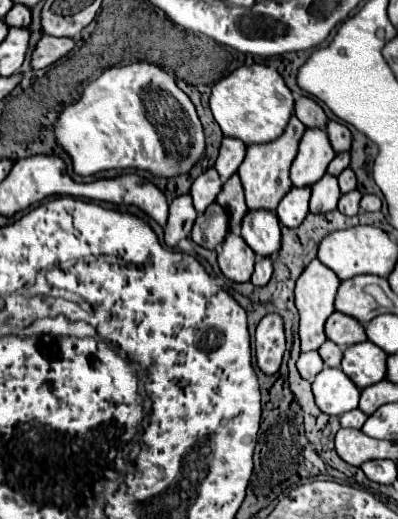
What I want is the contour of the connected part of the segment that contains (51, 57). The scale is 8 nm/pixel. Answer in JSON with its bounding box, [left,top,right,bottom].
[32,37,74,69]

